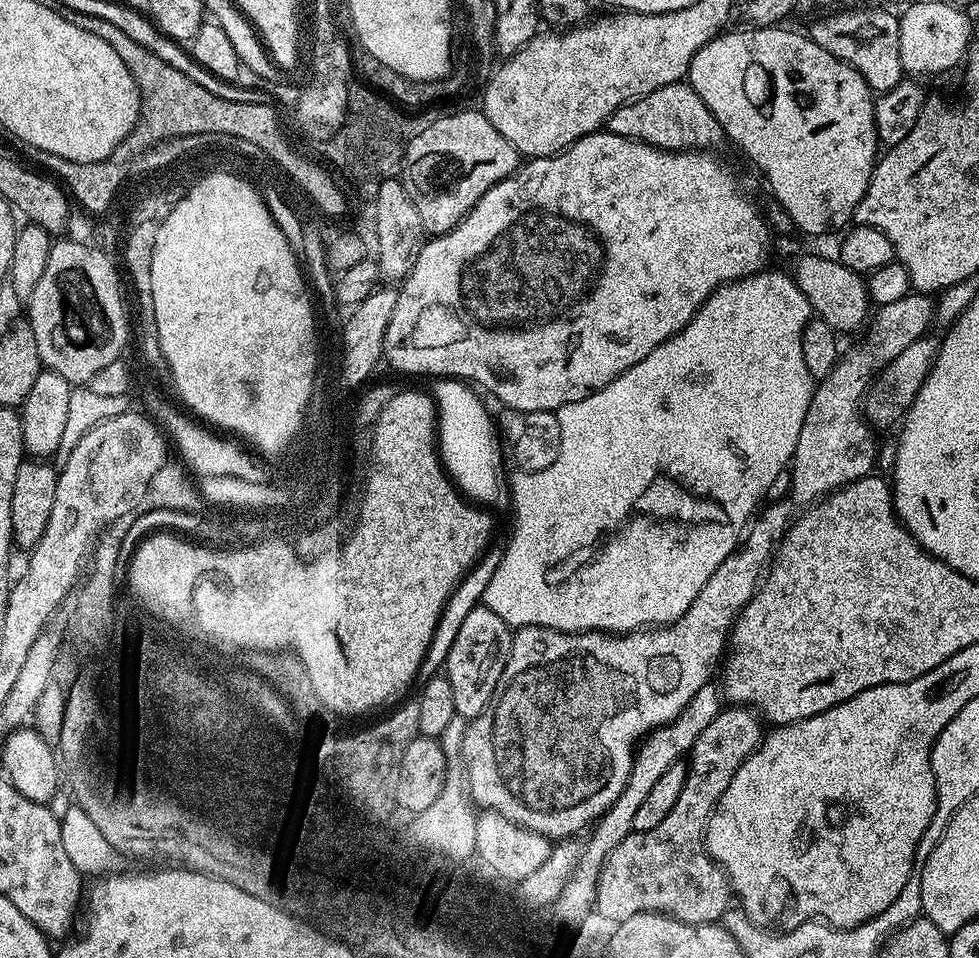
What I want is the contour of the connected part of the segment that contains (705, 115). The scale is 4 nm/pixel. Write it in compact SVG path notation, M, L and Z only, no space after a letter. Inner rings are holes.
M687 82L667 84L650 94L641 96L631 104L622 105L608 119L607 131L615 136L625 136L628 140L638 140L666 152L687 152L689 150L716 150L720 143L725 143L724 131L714 114L698 98L698 94Z

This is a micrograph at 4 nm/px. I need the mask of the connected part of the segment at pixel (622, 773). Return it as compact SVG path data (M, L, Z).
M772 502L772 505L764 513L762 513L763 511L759 513L759 516L761 515L760 521L758 521L758 516L755 523L747 529L746 535L736 551L724 559L722 566L718 566L718 570L714 570L714 574L710 574L706 586L702 586L702 590L698 590L698 598L694 598L694 602L690 602L686 614L682 614L682 618L678 618L673 624L648 626L643 630L623 634L605 634L595 630L591 632L557 632L555 628L533 628L531 626L515 629L512 649L508 652L508 661L502 670L502 678L492 696L490 711L487 715L481 714L475 720L467 721L467 728L462 738L462 768L466 773L466 791L471 803L481 809L496 809L510 823L537 832L538 835L547 838L555 838L554 836L558 836L556 838L573 837L572 834L579 828L584 826L586 828L603 815L605 810L616 801L618 794L622 794L622 786L626 786L626 778L632 769L634 745L637 741L645 734L651 733L657 728L663 728L665 724L670 723L684 709L686 702L690 702L690 698L694 698L694 694L698 694L698 690L702 690L702 686L709 683L711 676L708 675L715 668L717 671L726 652L732 624L740 617L740 611L745 608L750 602L750 598L756 593L756 589L775 553L776 545L780 543L784 533L788 530L788 525L794 519L794 511L792 512L791 506L784 503L788 502Z

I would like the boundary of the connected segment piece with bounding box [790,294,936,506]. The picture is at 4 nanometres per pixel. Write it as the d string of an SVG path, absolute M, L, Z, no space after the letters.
M912 294L898 298L898 302L879 305L875 309L874 319L867 329L868 337L861 342L857 348L846 351L839 357L833 370L827 377L821 379L815 385L812 393L812 401L806 410L806 418L802 422L802 430L798 434L796 449L790 461L790 500L799 506L808 506L813 502L833 493L846 484L852 484L861 480L864 476L873 471L876 464L876 444L872 441L874 435L867 419L862 415L862 401L866 396L866 389L869 387L868 379L877 372L881 366L892 363L906 346L910 346L915 340L925 339L928 327L932 328L936 305L933 297L928 294Z

